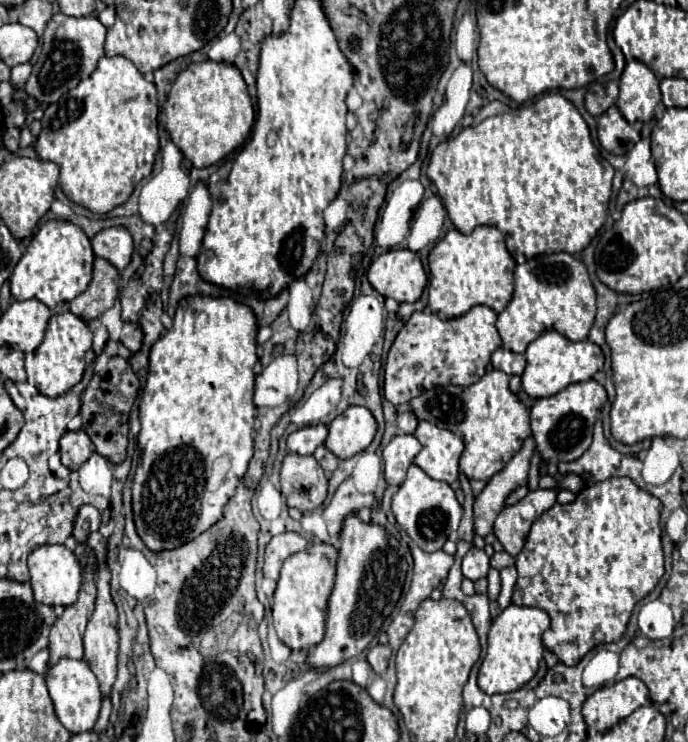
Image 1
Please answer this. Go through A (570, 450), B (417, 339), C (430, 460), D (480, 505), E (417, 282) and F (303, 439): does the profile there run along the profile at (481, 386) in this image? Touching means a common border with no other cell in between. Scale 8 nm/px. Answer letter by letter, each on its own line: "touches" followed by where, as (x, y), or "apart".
A: touches (529, 421)
B: touches (444, 385)
C: touches (453, 433)
D: touches (509, 460)
E: apart
F: apart

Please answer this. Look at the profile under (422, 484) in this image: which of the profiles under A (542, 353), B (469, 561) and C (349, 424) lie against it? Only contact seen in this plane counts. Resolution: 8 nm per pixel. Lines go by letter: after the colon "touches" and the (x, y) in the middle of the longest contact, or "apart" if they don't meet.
A: apart
B: apart
C: apart

